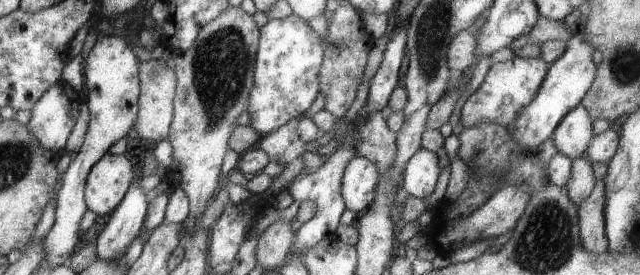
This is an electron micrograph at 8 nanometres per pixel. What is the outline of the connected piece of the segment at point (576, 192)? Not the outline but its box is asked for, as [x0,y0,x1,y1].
[566,155,596,205]

